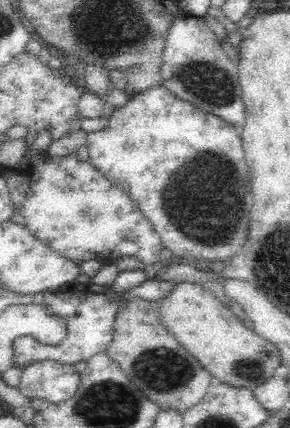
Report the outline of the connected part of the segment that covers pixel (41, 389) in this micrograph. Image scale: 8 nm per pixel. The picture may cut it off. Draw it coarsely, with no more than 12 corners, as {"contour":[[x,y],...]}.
{"contour":[[53,360],[22,366],[19,391],[30,401],[69,400],[80,369]]}

